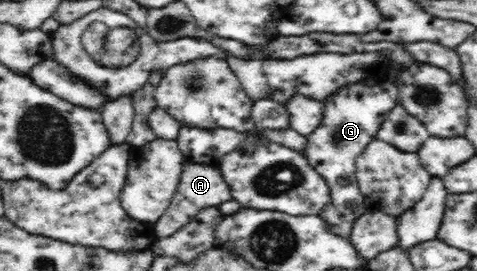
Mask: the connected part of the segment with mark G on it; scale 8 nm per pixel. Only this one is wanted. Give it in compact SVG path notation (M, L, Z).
M395 82L384 85L360 85L350 83L336 91L336 95L324 99L324 113L320 125L305 136L302 154L308 164L324 177L328 184L329 203L320 211L320 219L337 236L348 238L355 221L372 209L368 209L364 195L360 191L355 171L357 157L365 147L377 137L382 122L399 103L399 89Z

